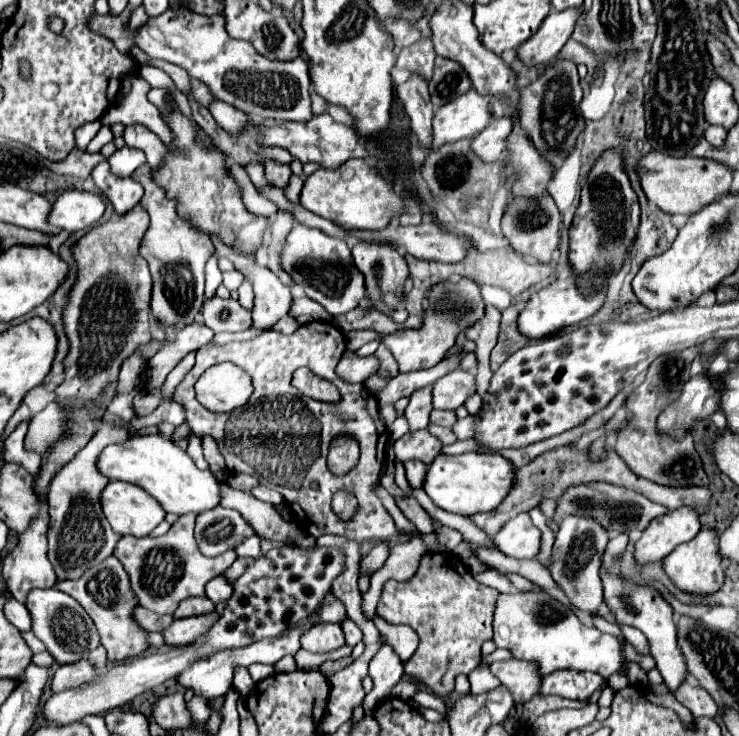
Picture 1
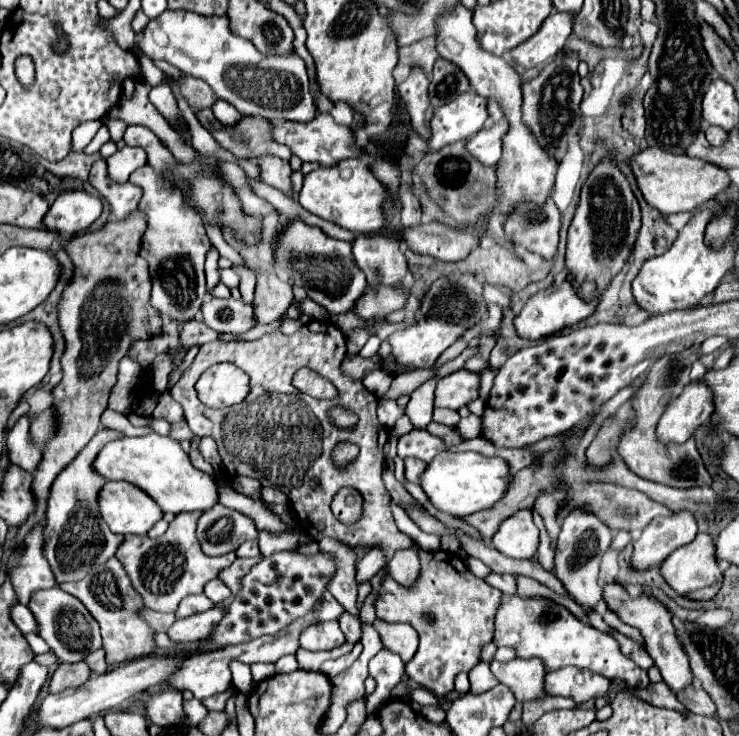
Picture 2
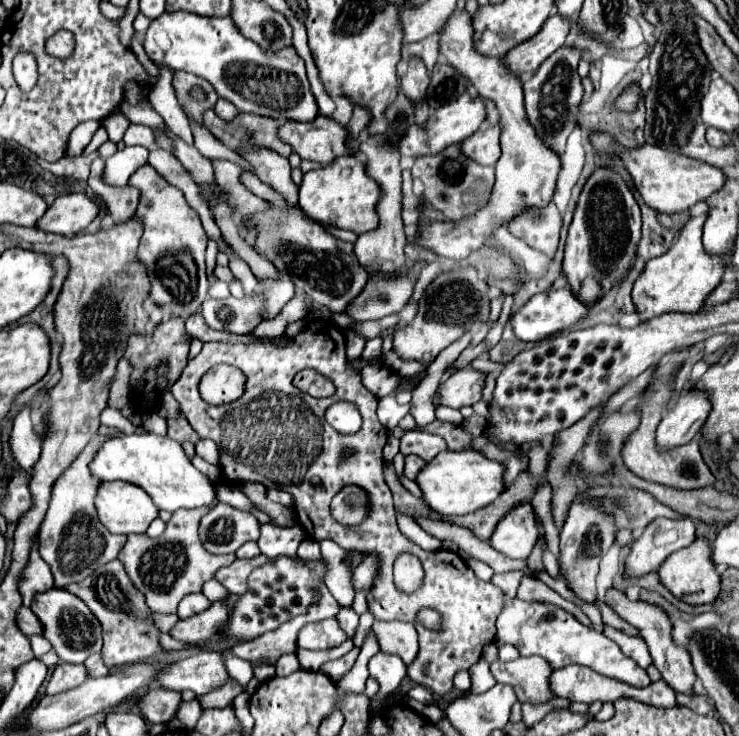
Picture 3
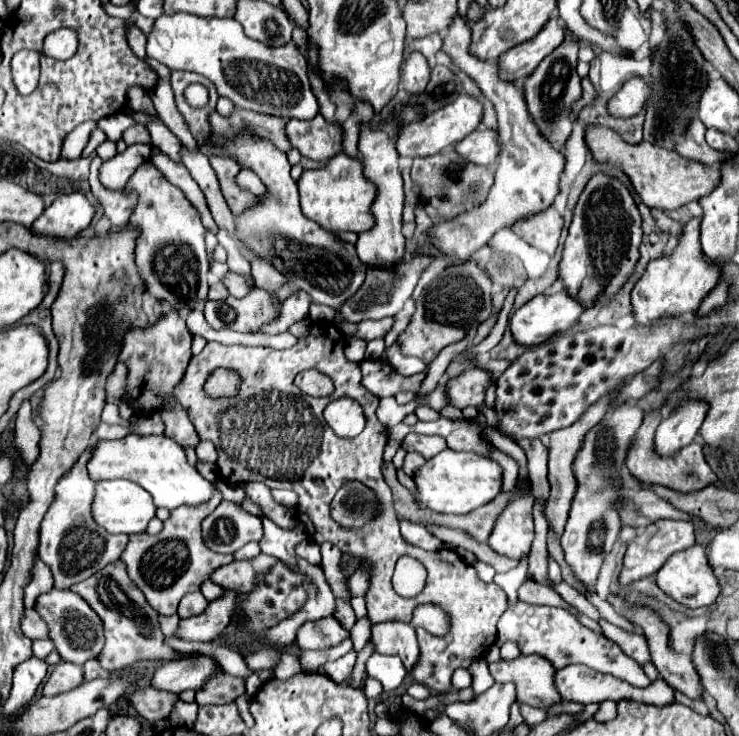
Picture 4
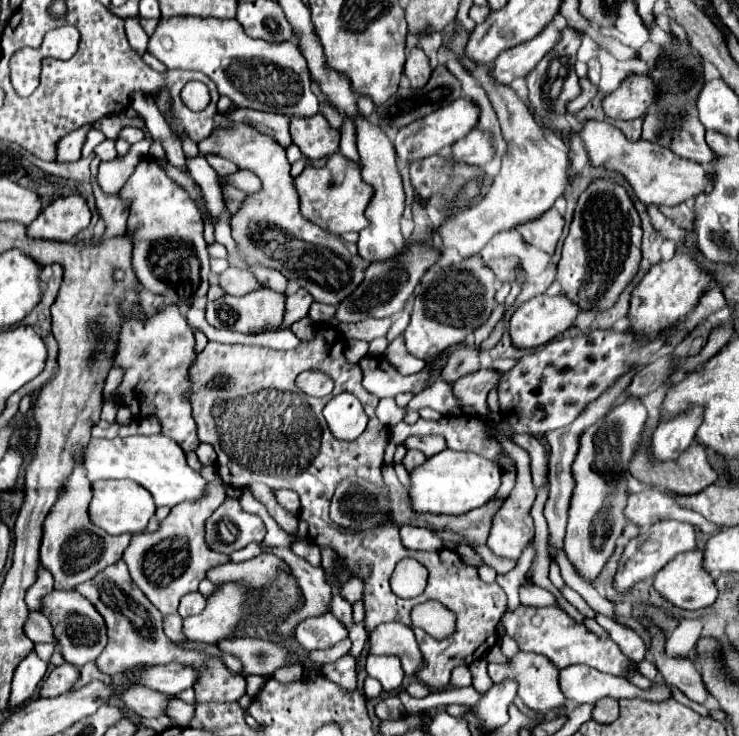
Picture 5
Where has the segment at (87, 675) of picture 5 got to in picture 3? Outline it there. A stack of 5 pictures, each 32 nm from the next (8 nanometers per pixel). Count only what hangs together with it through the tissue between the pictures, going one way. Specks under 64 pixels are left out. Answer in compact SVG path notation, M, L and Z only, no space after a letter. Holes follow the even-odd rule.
M92 654L86 662L86 672L88 672L88 678L94 678L94 676L108 676L110 670L102 664L102 656L100 654Z

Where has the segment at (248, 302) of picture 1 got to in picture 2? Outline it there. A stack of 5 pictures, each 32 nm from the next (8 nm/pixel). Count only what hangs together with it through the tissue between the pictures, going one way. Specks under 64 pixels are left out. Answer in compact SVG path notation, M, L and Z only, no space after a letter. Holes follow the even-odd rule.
M232 266L236 274L240 276L240 290L242 290L242 300L250 302L254 298L254 288L256 288L256 278L246 266Z

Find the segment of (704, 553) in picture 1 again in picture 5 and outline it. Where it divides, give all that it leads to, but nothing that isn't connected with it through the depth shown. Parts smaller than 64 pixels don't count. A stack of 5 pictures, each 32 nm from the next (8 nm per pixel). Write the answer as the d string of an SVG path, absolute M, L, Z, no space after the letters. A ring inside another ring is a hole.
M702 550L676 556L654 576L656 592L682 610L700 610L716 600L712 576L702 570Z

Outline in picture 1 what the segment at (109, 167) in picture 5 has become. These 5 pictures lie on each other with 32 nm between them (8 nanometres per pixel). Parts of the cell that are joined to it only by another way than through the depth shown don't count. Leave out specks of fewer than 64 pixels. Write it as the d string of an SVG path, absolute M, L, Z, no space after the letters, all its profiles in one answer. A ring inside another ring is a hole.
M120 148L116 150L110 158L108 158L108 164L110 164L110 172L116 176L116 178L128 178L136 168L140 168L142 164L146 162L146 154L138 148Z

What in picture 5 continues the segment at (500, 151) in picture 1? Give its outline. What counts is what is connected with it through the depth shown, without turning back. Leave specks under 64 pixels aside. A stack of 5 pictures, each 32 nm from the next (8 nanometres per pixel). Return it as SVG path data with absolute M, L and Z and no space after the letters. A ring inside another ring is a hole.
M472 130L462 140L452 144L450 160L462 160L464 164L484 166L494 156L494 148L490 142L490 134L482 130Z

